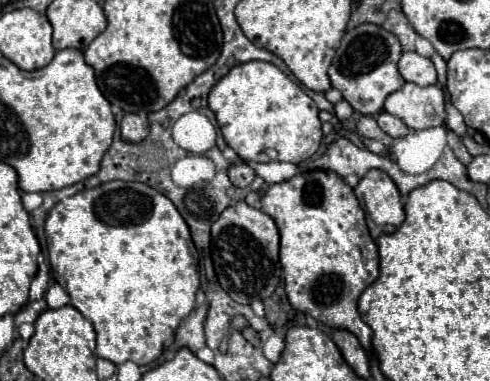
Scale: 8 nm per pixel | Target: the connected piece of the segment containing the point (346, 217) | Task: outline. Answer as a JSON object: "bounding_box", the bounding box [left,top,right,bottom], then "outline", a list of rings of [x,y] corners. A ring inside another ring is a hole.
{"bounding_box":[261,171,379,351],"outline":[[[307,171],[297,173],[289,181],[271,185],[261,197],[261,209],[277,223],[281,233],[281,267],[285,275],[285,291],[289,303],[303,313],[309,313],[317,321],[355,333],[361,345],[371,351],[371,327],[363,323],[357,311],[357,299],[379,277],[379,251],[369,235],[365,211],[359,205],[355,193],[347,183],[335,175],[335,171]]]}

